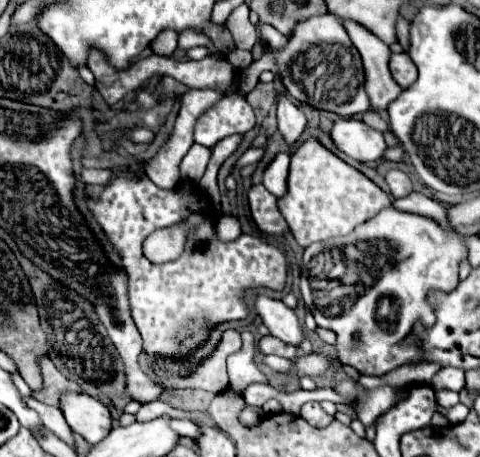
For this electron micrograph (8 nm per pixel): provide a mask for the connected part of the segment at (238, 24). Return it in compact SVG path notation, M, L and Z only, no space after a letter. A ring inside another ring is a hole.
M246 3L238 5L238 7L230 13L230 17L228 17L228 21L226 21L226 27L228 27L228 31L232 33L236 47L242 47L242 49L248 49L248 51L250 51L250 49L254 47L254 43L258 41L258 29L250 23L248 11L250 11L250 9L248 9Z

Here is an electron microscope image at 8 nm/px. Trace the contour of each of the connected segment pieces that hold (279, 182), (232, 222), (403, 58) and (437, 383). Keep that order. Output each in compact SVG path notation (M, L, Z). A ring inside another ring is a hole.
M290 153L276 155L276 159L264 171L264 181L262 183L276 197L286 195L286 175L288 175L288 165L290 165L288 157L290 157Z
M222 215L216 229L218 229L218 237L222 241L234 241L234 239L238 239L242 235L240 223L238 223L238 219L234 215Z
M392 53L392 55L390 55L390 61L388 61L388 67L390 67L390 73L392 73L394 81L396 81L402 89L410 87L410 83L414 83L416 77L418 77L418 69L416 69L416 65L412 63L412 59L408 59L406 53L398 53L398 55Z
M444 367L440 369L432 379L434 389L452 389L462 391L464 389L464 371L456 367Z

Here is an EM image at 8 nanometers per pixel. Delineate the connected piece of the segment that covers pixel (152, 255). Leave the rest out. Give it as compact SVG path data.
M174 225L150 234L143 243L145 257L153 263L174 260L182 255L186 241L186 227Z

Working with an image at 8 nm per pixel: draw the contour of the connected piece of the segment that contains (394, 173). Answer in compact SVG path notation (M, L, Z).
M390 169L386 173L386 183L390 187L390 193L400 199L400 197L406 197L410 191L412 191L412 183L408 179L406 173L402 173L400 169Z

